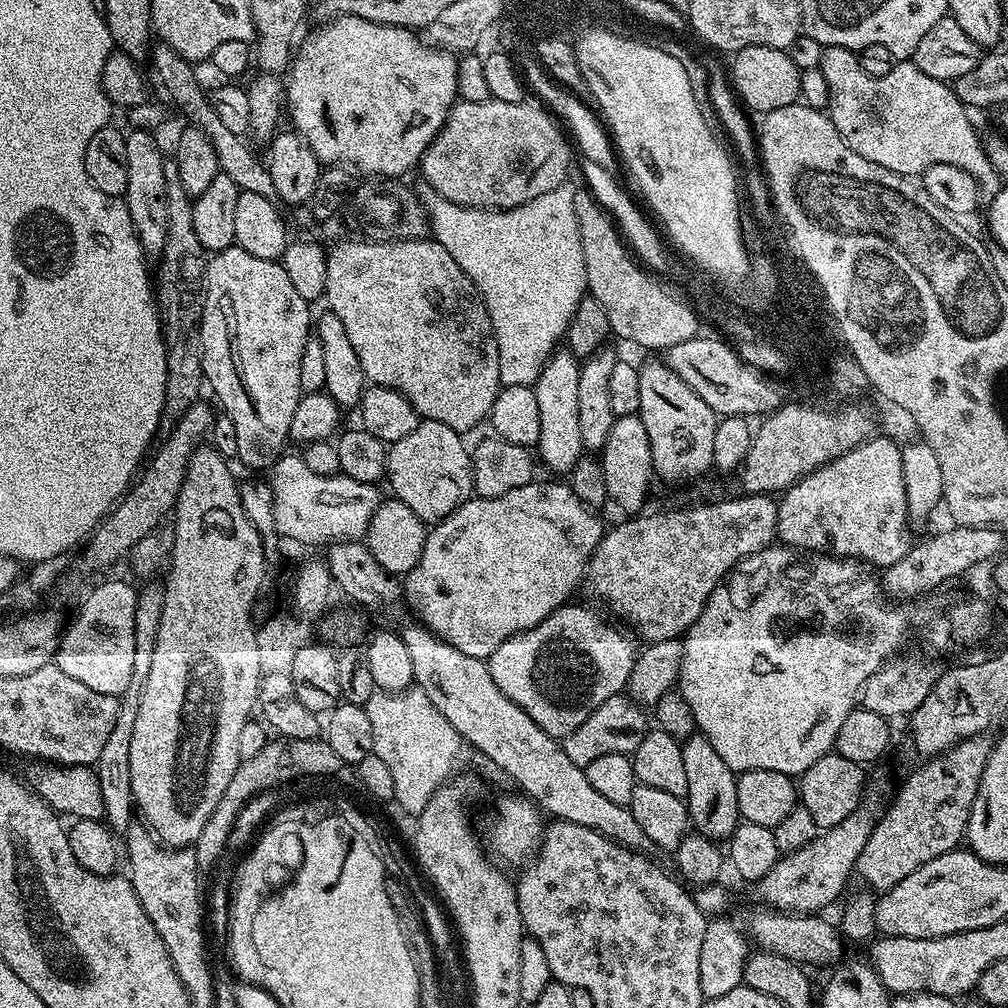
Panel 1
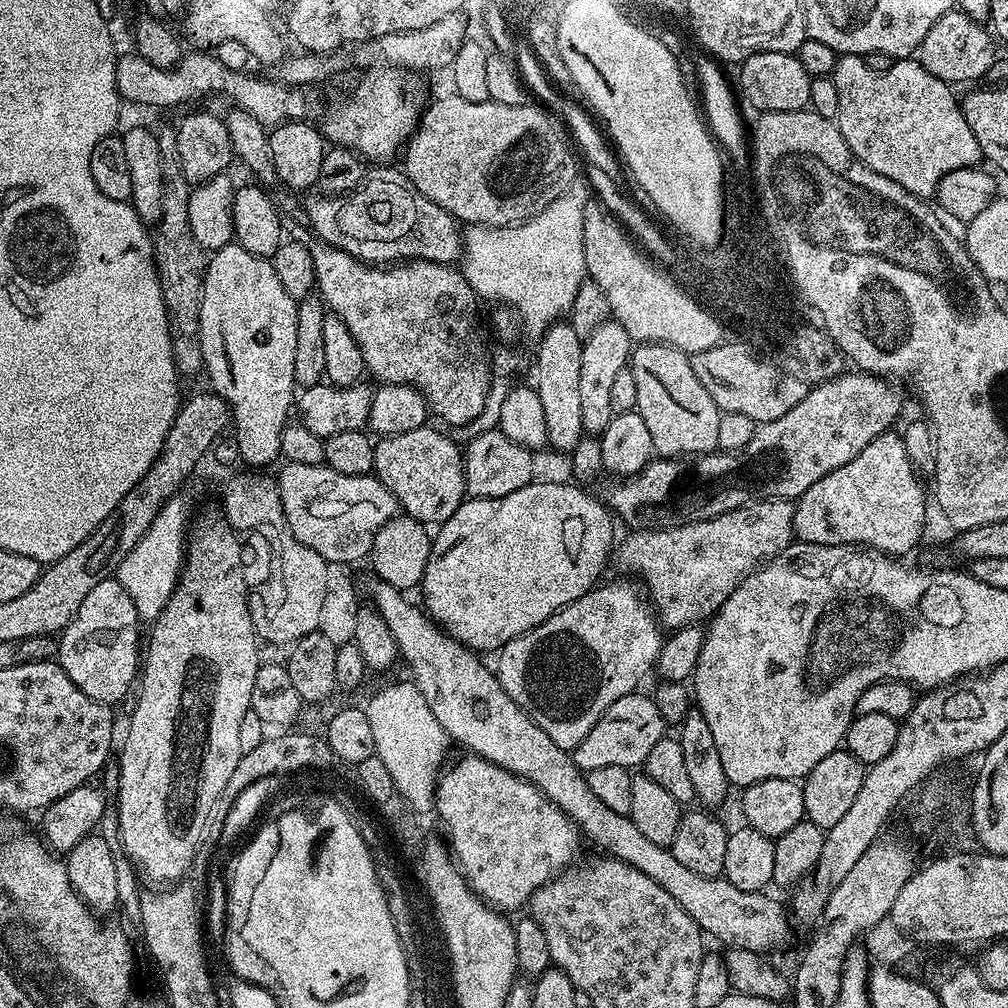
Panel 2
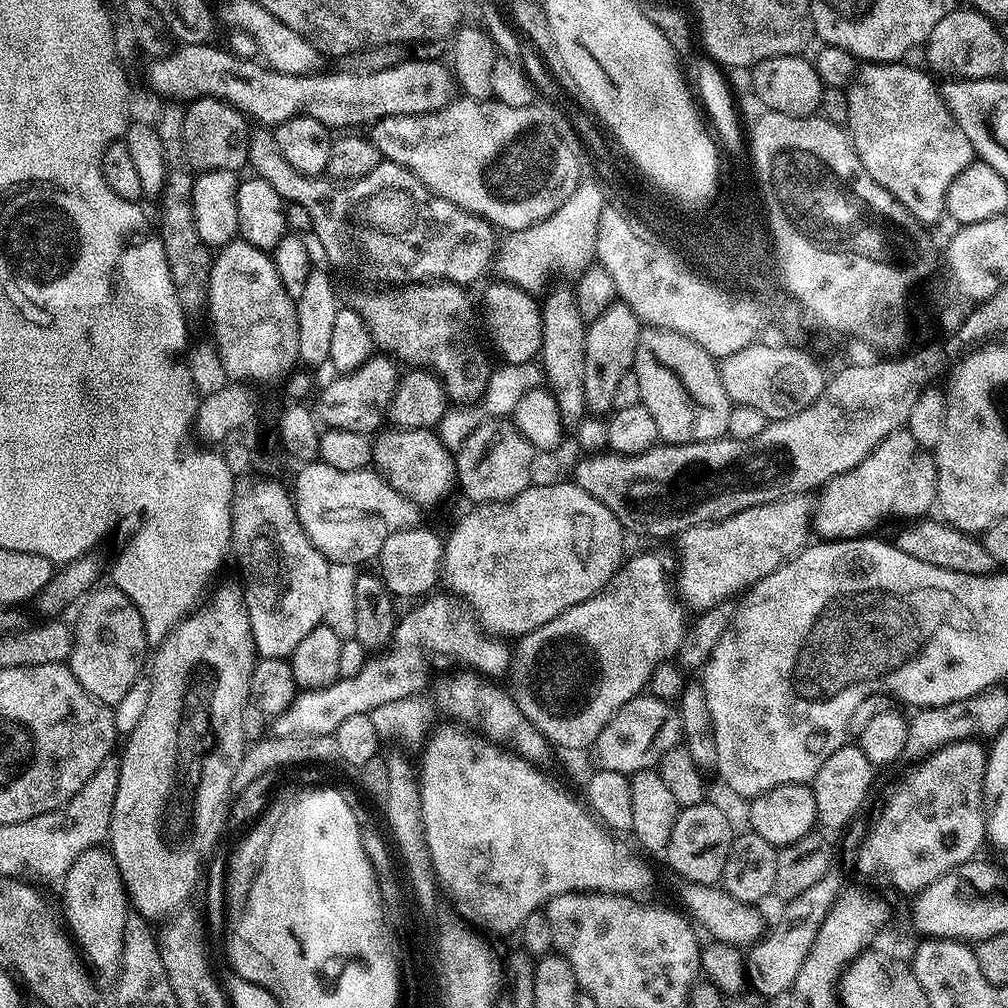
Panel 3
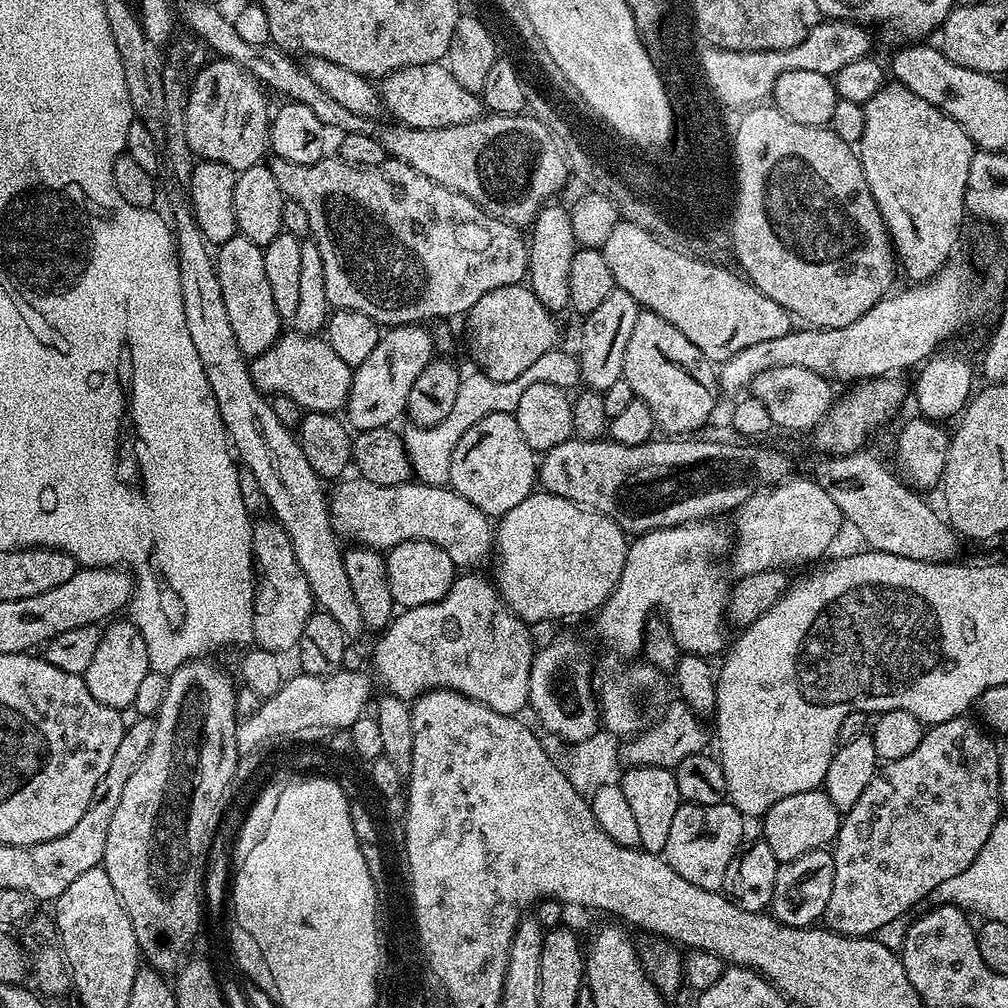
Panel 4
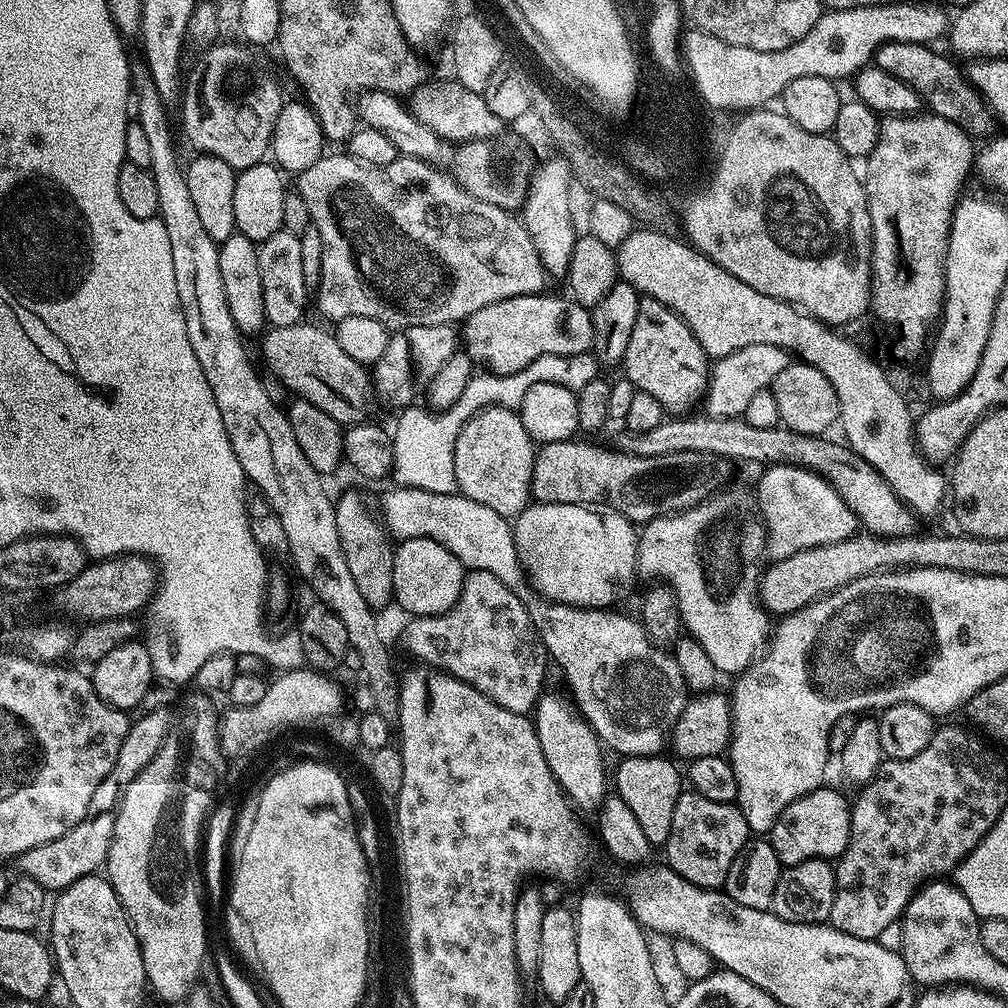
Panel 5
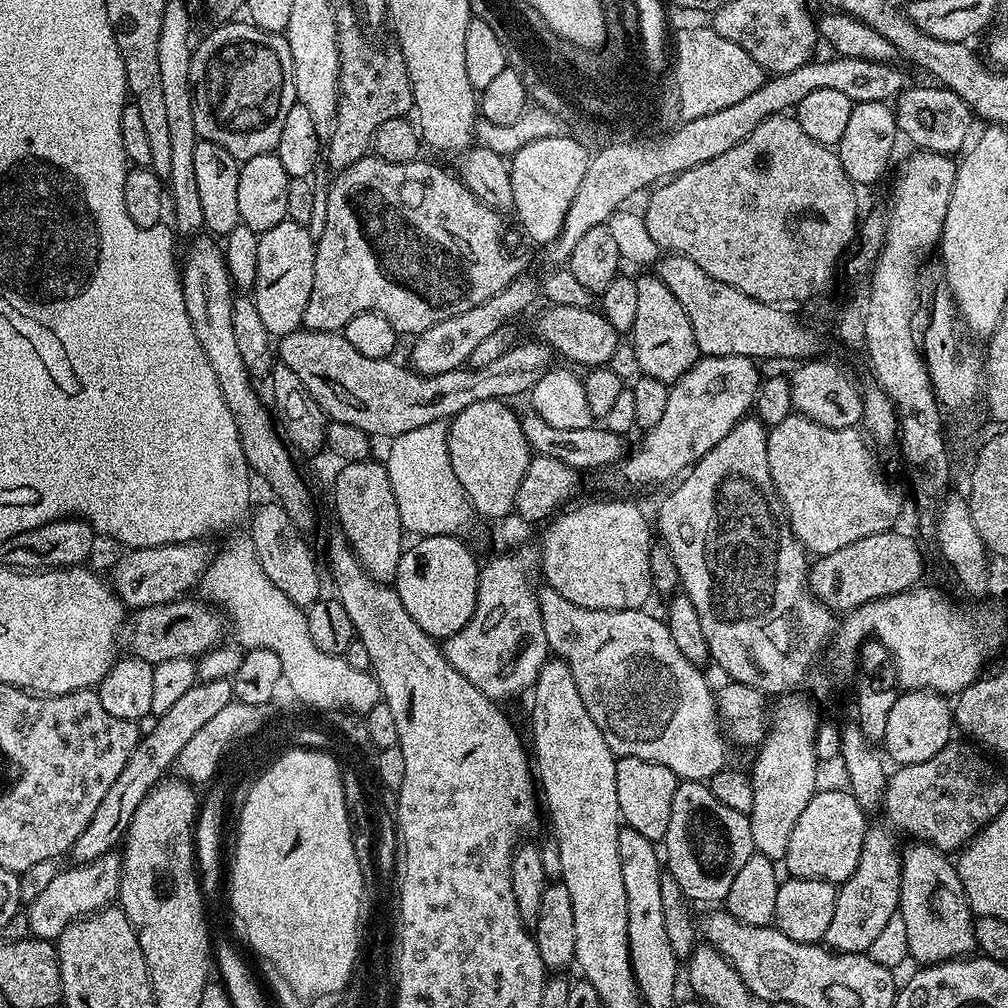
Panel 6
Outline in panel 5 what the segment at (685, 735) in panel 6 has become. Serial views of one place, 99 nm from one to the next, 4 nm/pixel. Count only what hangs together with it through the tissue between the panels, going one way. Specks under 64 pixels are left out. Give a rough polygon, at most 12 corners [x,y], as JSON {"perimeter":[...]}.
{"perimeter":[[392,486],[386,527],[526,606],[605,749],[659,756],[690,693],[635,615],[547,600],[509,517]]}

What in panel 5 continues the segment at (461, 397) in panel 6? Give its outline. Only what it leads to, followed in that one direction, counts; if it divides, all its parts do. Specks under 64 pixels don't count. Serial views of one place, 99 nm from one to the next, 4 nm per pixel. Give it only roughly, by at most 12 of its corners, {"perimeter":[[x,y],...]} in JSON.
{"perimeter":[[316,324],[269,327],[267,371],[341,426],[378,400],[365,365]]}

